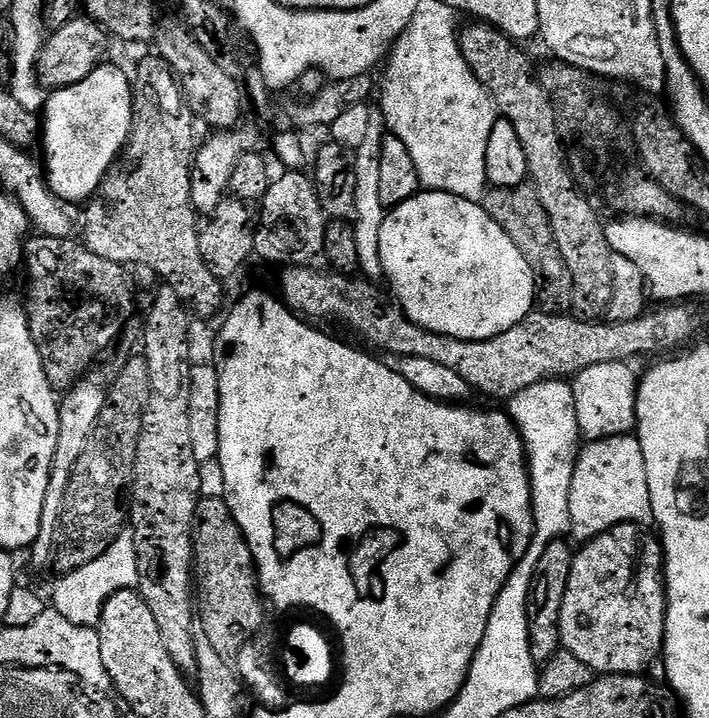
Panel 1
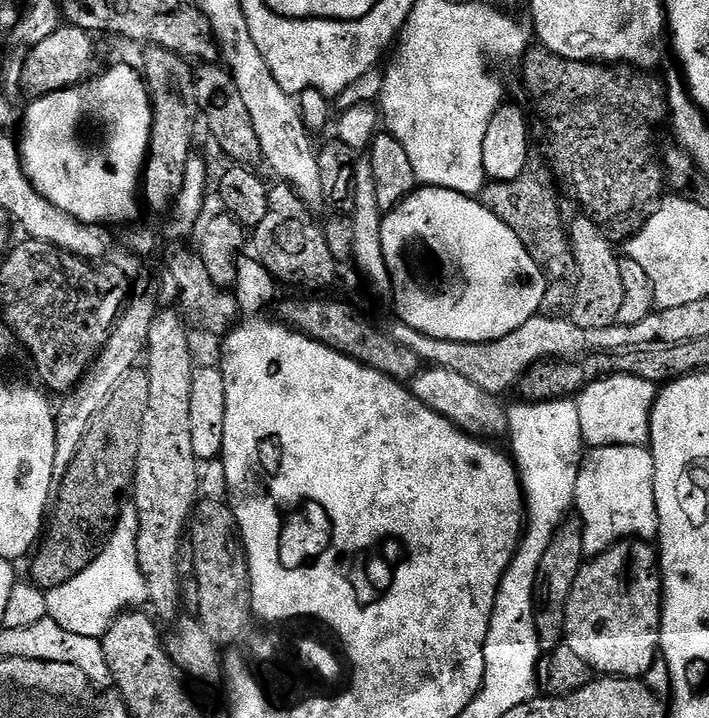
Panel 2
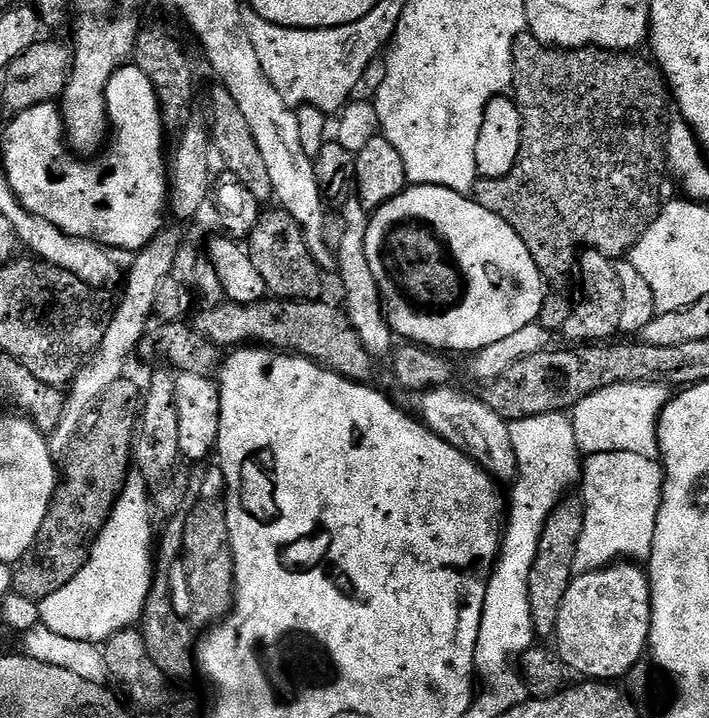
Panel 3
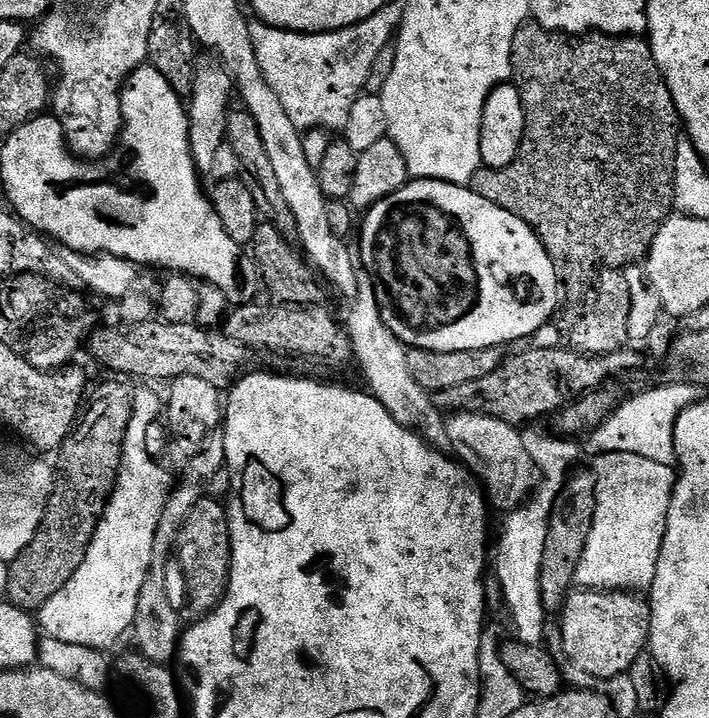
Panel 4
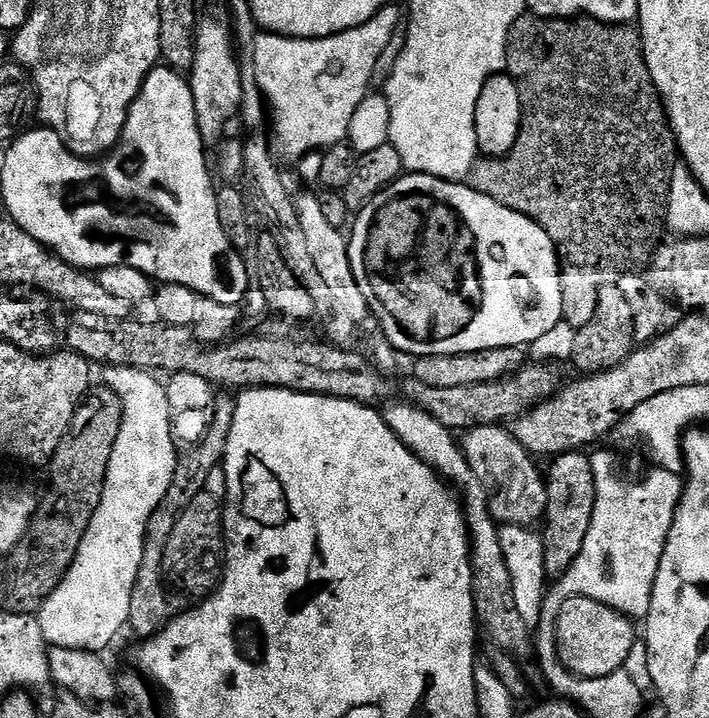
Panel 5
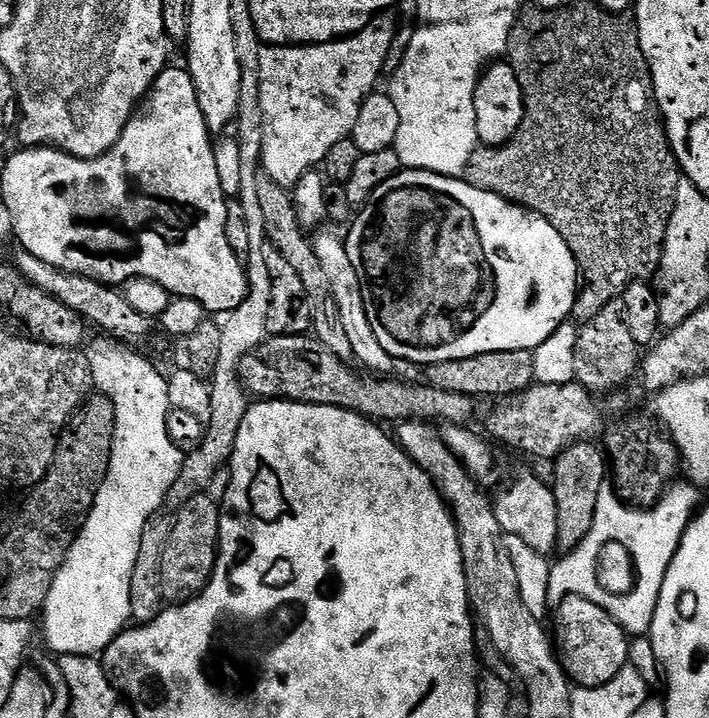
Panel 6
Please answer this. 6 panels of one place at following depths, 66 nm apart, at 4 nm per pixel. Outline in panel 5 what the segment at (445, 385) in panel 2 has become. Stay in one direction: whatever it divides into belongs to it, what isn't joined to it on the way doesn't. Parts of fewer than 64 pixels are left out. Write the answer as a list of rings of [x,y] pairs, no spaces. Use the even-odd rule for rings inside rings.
[[[484,424],[480,428],[469,428],[463,433],[462,447],[470,462],[470,470],[478,474],[478,482],[482,482],[486,489],[488,509],[497,525],[536,526],[543,521],[548,505],[545,473],[542,468],[540,472],[532,453],[515,440],[507,427]]]

